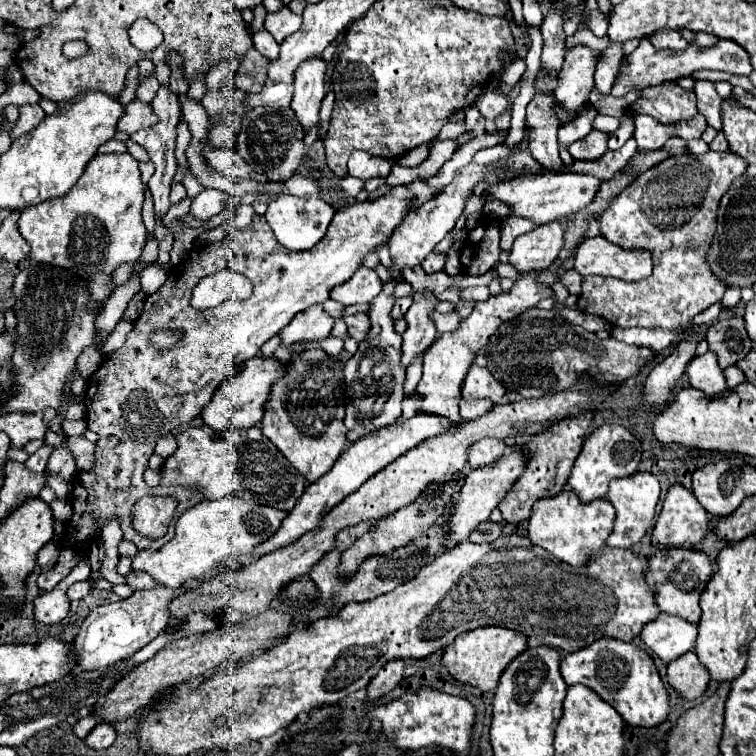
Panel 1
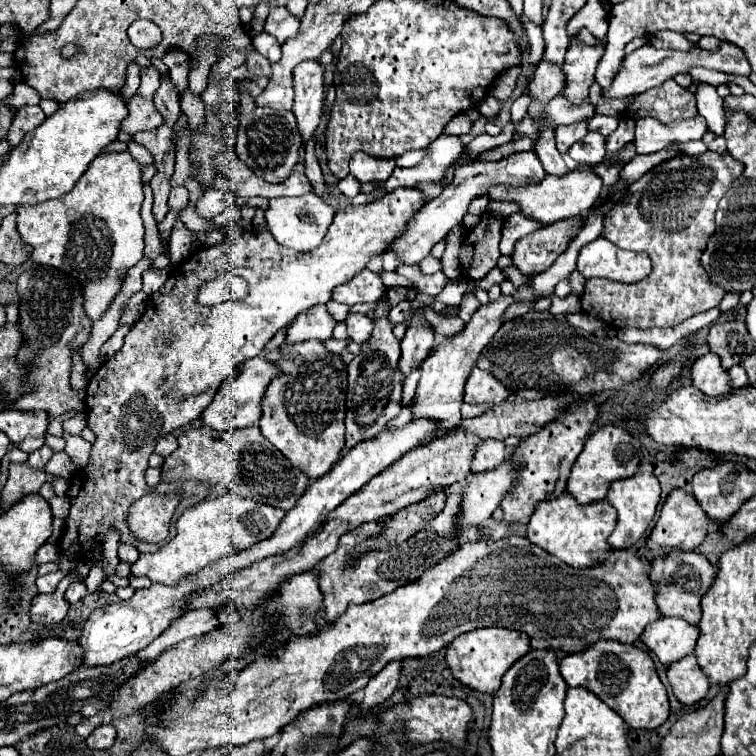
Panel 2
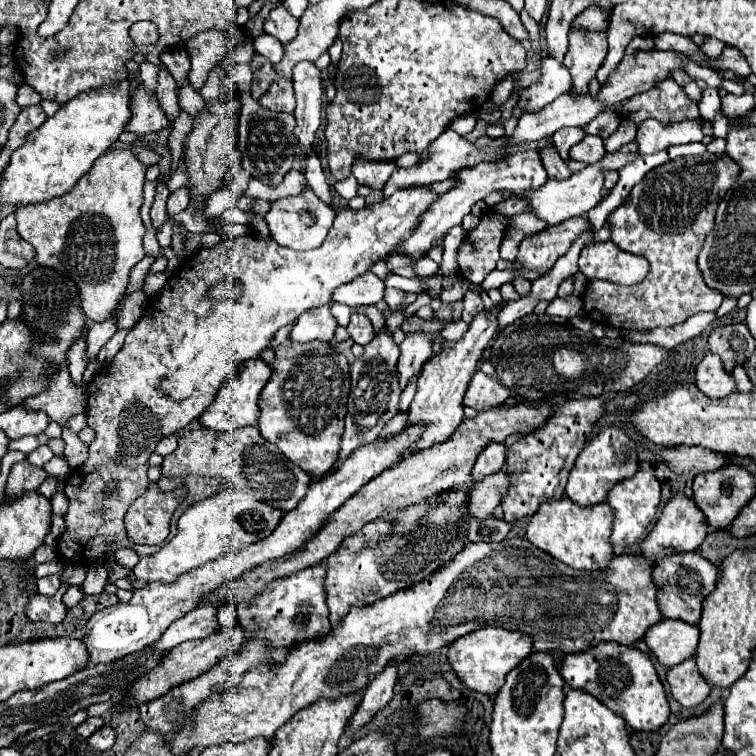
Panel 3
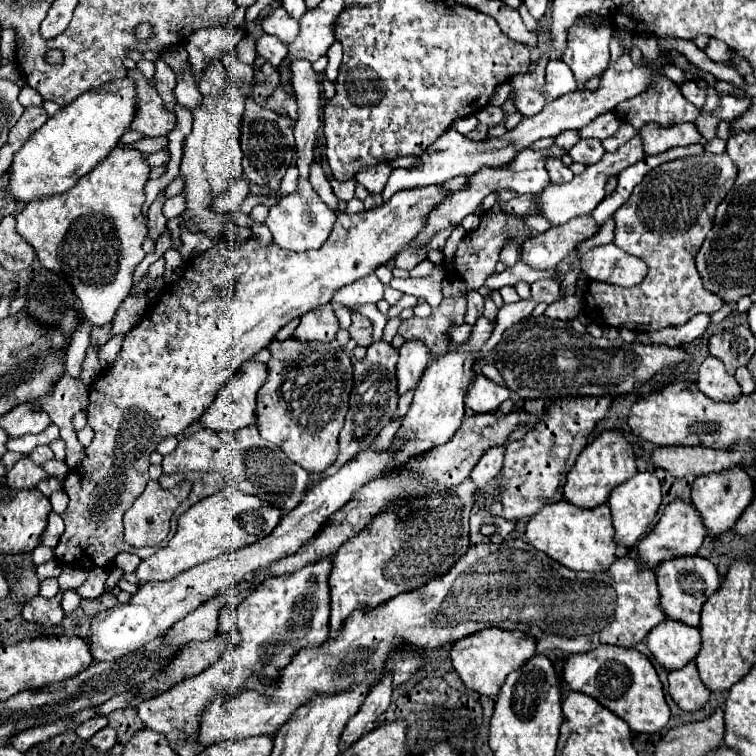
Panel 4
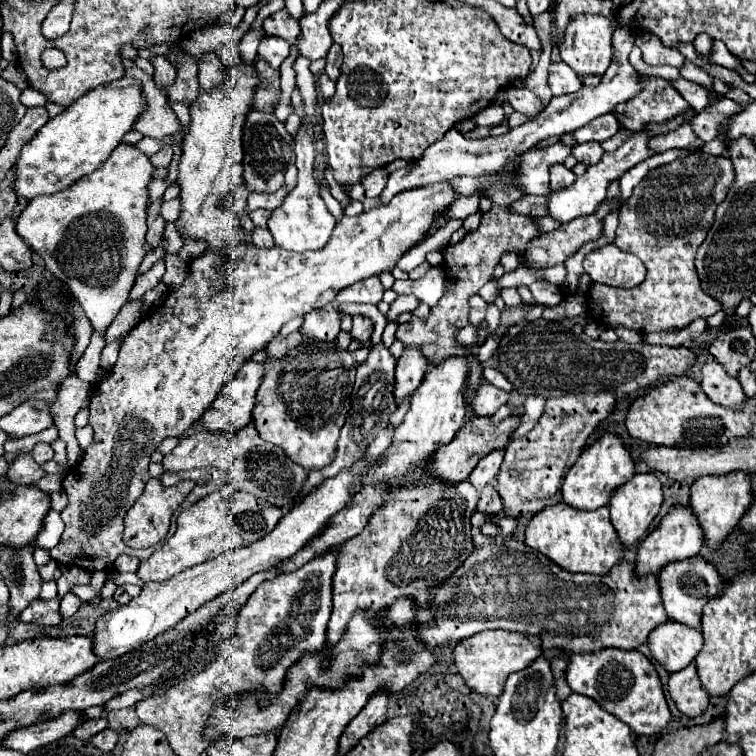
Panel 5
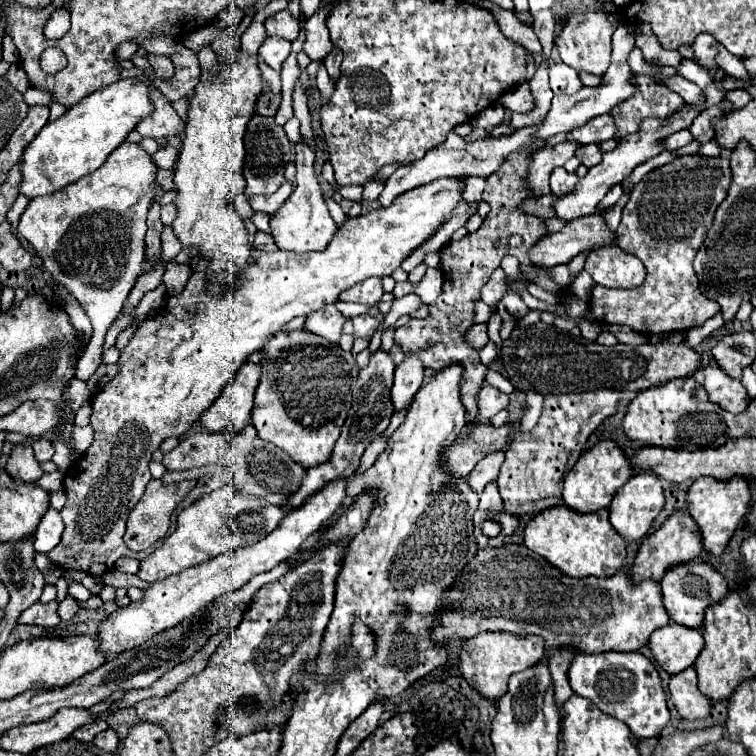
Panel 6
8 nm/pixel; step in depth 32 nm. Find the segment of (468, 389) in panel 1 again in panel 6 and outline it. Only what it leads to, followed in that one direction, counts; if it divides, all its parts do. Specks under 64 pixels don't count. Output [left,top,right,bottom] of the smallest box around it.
[476,384,508,420]

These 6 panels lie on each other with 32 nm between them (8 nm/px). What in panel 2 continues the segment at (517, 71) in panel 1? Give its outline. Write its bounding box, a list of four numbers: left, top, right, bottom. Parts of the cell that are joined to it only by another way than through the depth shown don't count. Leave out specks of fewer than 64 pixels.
[492,66,523,100]

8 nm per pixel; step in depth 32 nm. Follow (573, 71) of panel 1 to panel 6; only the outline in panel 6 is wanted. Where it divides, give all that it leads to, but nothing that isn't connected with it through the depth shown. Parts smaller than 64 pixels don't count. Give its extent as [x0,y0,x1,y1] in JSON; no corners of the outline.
[556,10,616,76]

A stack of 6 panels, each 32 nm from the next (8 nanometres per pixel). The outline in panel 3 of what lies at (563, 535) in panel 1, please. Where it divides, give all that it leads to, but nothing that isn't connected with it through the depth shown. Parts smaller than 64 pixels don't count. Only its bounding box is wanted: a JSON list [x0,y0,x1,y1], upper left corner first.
[526,496,614,570]

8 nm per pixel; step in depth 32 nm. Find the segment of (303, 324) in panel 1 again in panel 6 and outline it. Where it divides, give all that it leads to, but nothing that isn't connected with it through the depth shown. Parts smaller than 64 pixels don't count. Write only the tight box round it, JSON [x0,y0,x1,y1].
[304,304,344,342]

